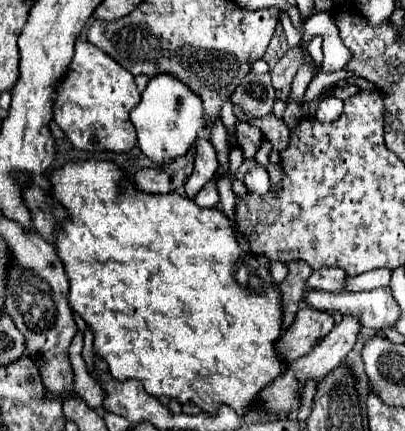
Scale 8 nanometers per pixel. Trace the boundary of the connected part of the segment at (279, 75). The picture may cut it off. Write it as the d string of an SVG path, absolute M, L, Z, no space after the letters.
M297 46L297 48L293 48L293 50L287 50L287 54L285 54L285 56L277 62L277 66L271 70L273 86L275 86L275 90L277 90L277 98L279 98L279 100L283 100L283 102L287 102L287 100L289 100L291 82L293 82L295 72L299 70L301 60L303 60L305 56L309 58L311 66L315 68L315 64L313 64L311 56L309 56L309 54L305 54L305 52L301 52L301 46Z

